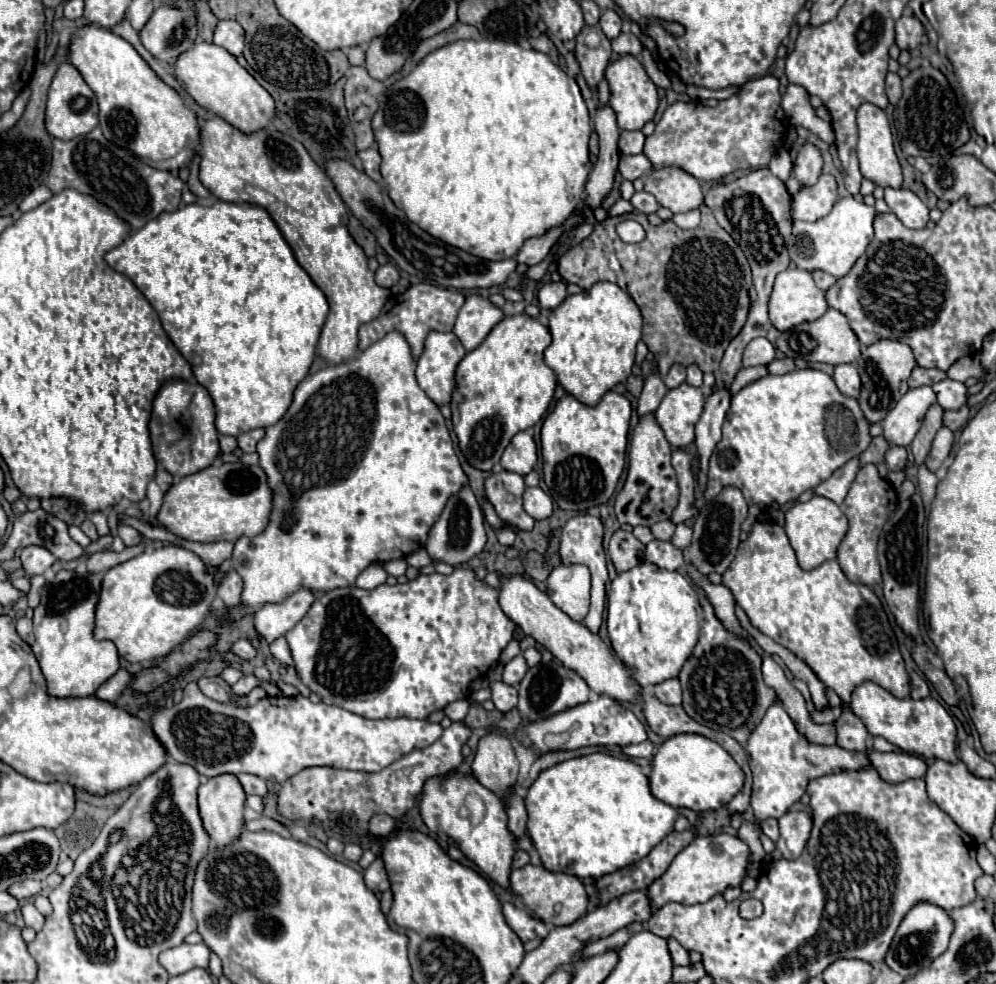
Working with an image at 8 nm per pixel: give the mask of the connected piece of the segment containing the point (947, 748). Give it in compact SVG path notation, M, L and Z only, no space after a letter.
M864 682L854 688L850 698L850 710L866 724L872 736L882 736L890 744L898 746L906 754L918 754L922 758L940 758L946 762L958 762L956 756L956 724L946 708L932 696L922 700L894 698L888 690L874 682Z

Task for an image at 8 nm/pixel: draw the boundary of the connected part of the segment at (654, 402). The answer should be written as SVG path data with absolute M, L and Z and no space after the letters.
M660 374L648 376L646 382L644 382L644 390L642 390L640 398L638 398L638 416L656 412L656 408L662 402L662 398L664 398L666 392L668 392L668 388L664 386Z

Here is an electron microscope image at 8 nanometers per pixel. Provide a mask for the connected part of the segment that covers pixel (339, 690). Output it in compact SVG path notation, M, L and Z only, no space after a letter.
M456 568L450 576L442 576L442 574L430 574L424 576L420 574L416 580L408 580L406 584L382 584L374 590L360 590L356 586L352 588L338 588L338 590L330 590L324 592L320 598L316 598L316 602L310 606L308 614L292 628L286 632L286 640L292 652L292 660L294 660L294 668L298 678L302 680L304 686L308 686L314 694L320 696L320 700L324 704L332 704L332 706L342 706L358 716L364 718L428 718L434 710L442 710L444 706L448 706L454 700L462 700L470 694L470 682L474 678L480 678L488 672L488 668L498 662L500 652L504 650L504 646L512 640L514 634L514 622L508 620L504 616L504 612L498 606L498 590L486 586L482 580L474 578L472 570L464 570L464 568Z

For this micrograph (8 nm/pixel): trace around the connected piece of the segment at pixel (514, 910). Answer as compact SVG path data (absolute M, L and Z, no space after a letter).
M512 902L504 904L504 918L522 942L528 942L528 940L534 940L534 938L542 940L548 934L548 926L544 922L532 918L524 908L514 906Z

